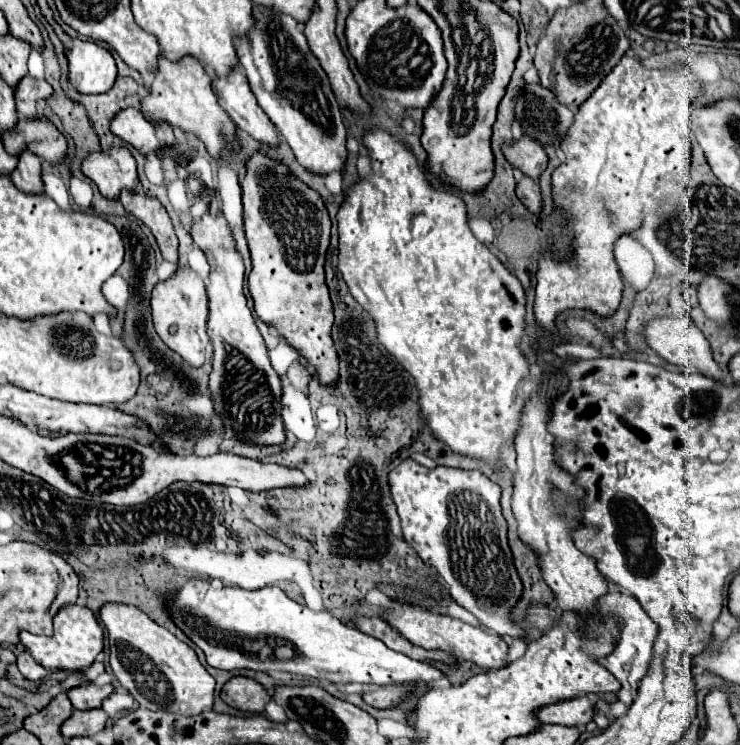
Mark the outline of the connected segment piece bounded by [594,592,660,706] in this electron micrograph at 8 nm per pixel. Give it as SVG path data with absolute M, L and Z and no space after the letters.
M622 592L604 594L602 598L598 598L594 610L598 610L598 612L594 612L594 614L598 614L598 618L602 614L602 618L610 618L616 624L622 624L620 630L618 630L620 636L618 636L618 642L616 642L614 650L608 656L600 658L598 662L618 678L618 682L622 684L622 690L618 692L618 700L630 706L634 696L636 696L640 678L644 678L650 670L650 662L654 658L654 642L656 642L656 636L660 632L658 624L642 610L642 606L638 604L638 600L634 596L628 596L628 594L622 594Z

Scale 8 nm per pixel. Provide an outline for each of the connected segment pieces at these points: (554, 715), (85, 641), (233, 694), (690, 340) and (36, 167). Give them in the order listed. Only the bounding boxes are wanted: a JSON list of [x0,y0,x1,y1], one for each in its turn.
[[534,696,594,728],[20,604,104,670],[220,676,270,714],[646,316,724,382],[12,154,44,194]]

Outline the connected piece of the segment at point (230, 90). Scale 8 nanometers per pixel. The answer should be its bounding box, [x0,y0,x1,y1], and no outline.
[212,68,278,148]

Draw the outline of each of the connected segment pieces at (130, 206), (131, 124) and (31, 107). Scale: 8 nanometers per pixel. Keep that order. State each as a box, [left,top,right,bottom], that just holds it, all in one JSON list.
[[120,192,178,264],[110,108,176,156],[16,76,54,118]]

